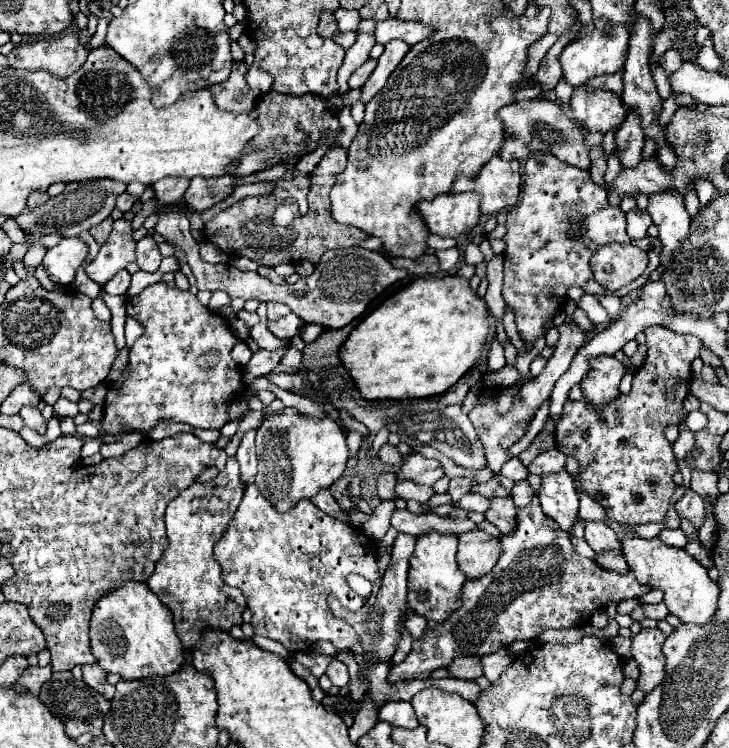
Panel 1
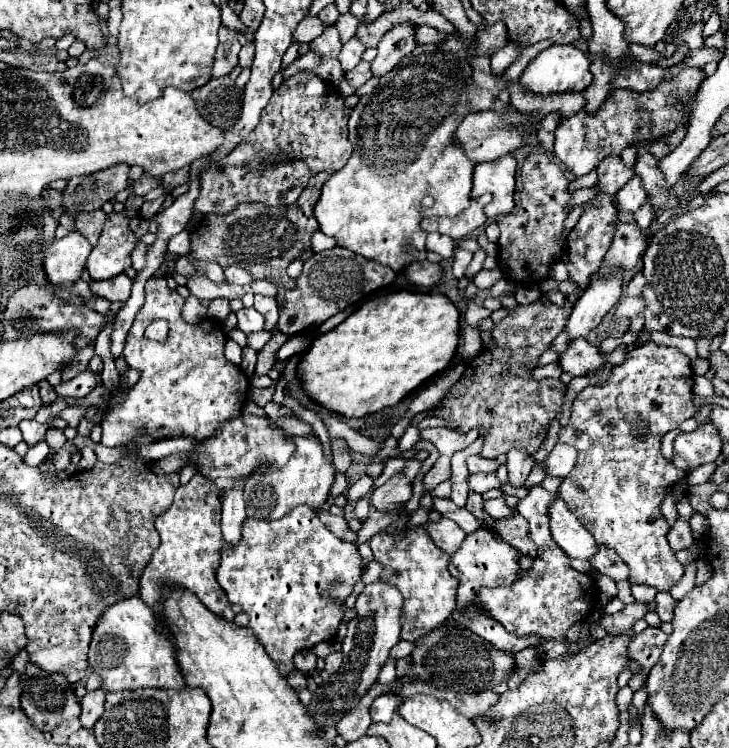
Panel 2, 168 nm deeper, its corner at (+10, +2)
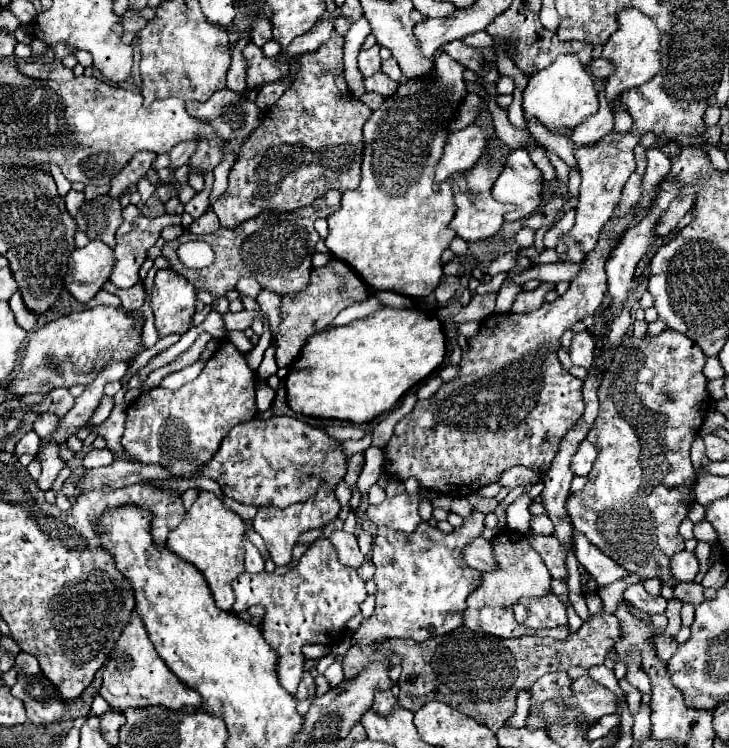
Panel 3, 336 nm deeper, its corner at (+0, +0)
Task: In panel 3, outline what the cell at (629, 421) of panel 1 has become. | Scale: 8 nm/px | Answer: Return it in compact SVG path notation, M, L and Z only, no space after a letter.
M663 330L657 336L643 338L631 334L623 336L597 390L601 408L587 436L587 440L599 448L599 460L595 460L585 488L569 494L565 502L575 532L587 536L593 546L629 572L643 578L661 578L671 586L675 586L675 580L671 580L667 564L675 552L683 550L679 524L687 518L695 502L697 474L689 460L689 448L711 406L707 378L701 372L705 360L703 350L691 338L675 330Z

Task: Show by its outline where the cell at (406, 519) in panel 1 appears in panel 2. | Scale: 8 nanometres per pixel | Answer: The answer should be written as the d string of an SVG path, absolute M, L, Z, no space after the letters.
M441 518L439 522L427 522L427 524L423 524L425 526L425 530L429 532L429 536L431 536L431 540L441 548L441 550L445 550L447 554L453 554L455 550L457 550L457 546L461 544L461 540L465 538L465 532L453 522L453 520L449 520L449 518Z

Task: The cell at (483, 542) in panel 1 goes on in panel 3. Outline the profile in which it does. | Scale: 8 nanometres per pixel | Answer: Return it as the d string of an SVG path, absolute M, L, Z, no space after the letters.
M501 530L499 536L493 540L493 548L495 548L495 558L499 562L499 568L493 570L493 572L483 572L483 584L467 598L467 608L463 612L463 624L473 630L473 632L483 632L483 634L491 634L491 636L497 636L497 638L519 638L519 636L547 636L547 638L553 638L553 640L563 640L569 636L569 626L563 626L563 628L545 628L545 630L533 630L533 628L527 628L523 624L519 624L513 616L513 604L519 602L519 598L541 598L541 596L547 596L547 592L551 592L551 574L547 570L547 566L543 564L541 556L531 548L531 544L527 544L527 538L525 538L525 546L521 542L521 534L517 532L511 532L511 530Z

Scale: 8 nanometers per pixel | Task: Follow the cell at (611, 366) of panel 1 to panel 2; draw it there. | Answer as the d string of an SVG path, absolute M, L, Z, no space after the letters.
M579 338L577 342L573 342L573 346L567 346L567 350L559 356L559 364L571 376L587 376L603 368L605 358L597 350L597 346Z

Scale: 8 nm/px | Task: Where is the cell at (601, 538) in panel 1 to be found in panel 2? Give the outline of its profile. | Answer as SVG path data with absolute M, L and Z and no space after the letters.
M597 544L597 552L595 552L595 556L591 556L589 562L591 562L591 566L593 566L595 570L599 570L601 574L611 576L613 580L627 580L627 576L629 576L629 570L627 570L627 566L619 560L619 554L613 552L613 550L607 548L607 546Z

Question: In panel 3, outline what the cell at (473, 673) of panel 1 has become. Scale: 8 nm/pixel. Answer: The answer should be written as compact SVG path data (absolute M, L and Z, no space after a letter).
M593 614L581 628L567 636L565 640L551 640L539 636L523 638L495 638L485 634L475 634L469 628L461 626L445 636L435 636L425 642L391 638L387 644L363 646L353 644L343 656L345 680L359 676L371 662L383 660L383 656L397 654L401 658L401 676L399 676L399 704L411 712L417 712L423 704L431 700L447 702L459 712L471 716L479 724L497 732L503 722L517 708L517 694L529 690L533 682L555 670L569 670L571 666L599 666L605 662L605 656L619 642L619 620L613 614Z

